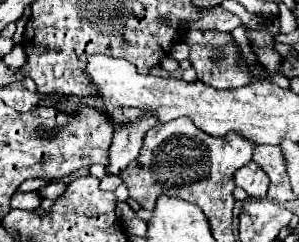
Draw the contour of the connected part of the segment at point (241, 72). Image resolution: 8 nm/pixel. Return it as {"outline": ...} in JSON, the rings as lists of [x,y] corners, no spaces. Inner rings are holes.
{"outline":[[[235,43],[223,45],[219,49],[209,49],[205,45],[191,45],[189,61],[197,71],[197,77],[213,87],[229,89],[241,87],[253,81],[249,69],[243,69],[237,61],[239,47]]]}

